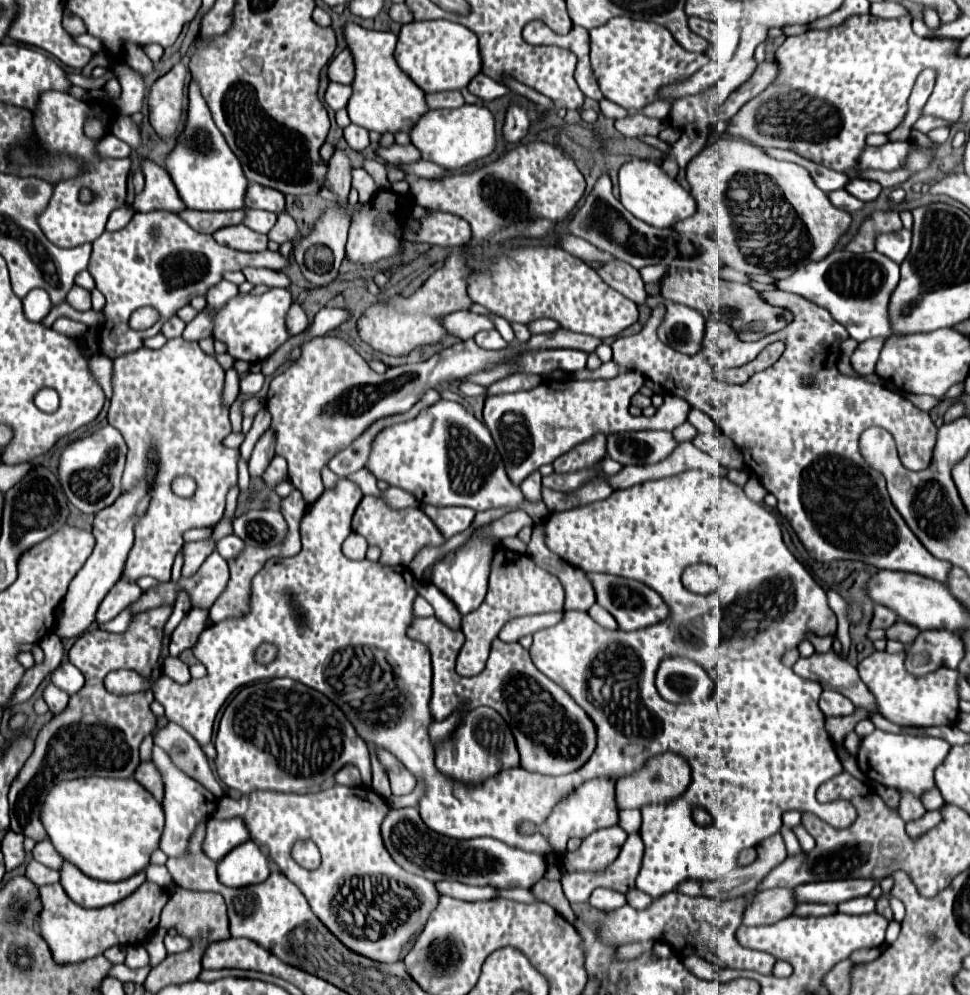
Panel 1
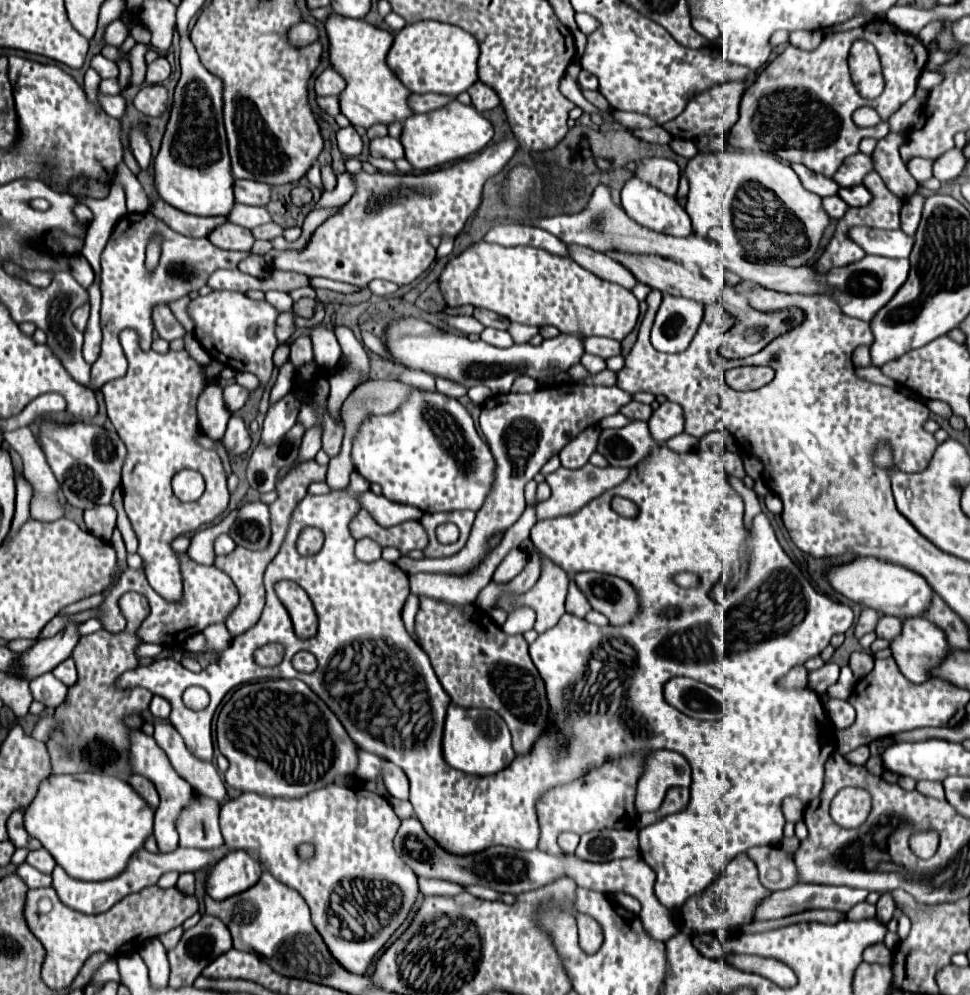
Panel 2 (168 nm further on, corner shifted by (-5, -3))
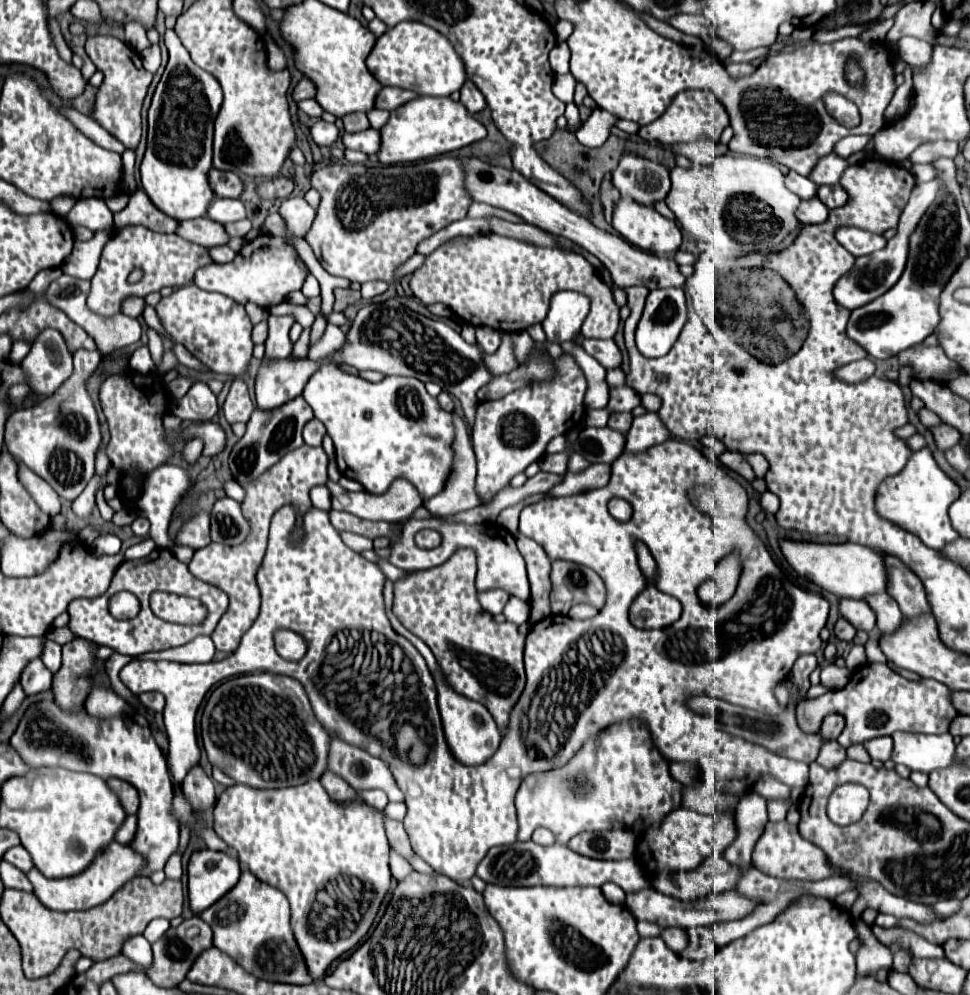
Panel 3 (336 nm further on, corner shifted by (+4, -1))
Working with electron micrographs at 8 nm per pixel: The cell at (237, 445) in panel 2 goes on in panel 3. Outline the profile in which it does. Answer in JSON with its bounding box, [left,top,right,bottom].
[181,422,227,458]

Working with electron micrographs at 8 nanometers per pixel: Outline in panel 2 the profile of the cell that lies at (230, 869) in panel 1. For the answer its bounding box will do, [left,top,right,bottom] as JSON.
[206,850,262,900]

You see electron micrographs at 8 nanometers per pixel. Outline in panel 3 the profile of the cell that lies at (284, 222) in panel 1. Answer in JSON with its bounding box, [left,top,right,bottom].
[225,220,251,238]

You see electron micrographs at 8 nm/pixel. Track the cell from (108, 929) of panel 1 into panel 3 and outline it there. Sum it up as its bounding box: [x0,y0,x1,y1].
[1,876,183,978]

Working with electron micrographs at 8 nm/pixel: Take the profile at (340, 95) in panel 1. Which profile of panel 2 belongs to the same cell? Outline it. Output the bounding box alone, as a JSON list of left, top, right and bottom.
[316,96,340,116]

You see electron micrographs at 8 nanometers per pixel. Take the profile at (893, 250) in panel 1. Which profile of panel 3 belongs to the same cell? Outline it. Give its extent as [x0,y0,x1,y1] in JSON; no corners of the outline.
[835,226,887,256]

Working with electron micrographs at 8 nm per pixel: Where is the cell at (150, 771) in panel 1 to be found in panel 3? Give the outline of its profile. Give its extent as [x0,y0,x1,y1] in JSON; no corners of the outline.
[107,778,139,814]

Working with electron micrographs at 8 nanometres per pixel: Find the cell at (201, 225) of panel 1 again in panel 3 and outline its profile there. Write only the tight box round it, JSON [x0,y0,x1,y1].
[115,188,179,234]

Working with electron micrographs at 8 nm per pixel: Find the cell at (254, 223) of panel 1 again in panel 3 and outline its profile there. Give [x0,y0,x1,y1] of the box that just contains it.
[207,198,247,224]

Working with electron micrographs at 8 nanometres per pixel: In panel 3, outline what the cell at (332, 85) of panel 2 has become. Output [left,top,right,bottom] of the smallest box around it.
[293,78,315,102]

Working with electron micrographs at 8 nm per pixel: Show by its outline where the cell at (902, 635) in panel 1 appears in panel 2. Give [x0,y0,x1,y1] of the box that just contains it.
[876,616,902,640]

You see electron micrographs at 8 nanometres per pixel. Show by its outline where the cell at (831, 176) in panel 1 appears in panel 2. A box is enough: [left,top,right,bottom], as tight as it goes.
[792,164,840,198]

